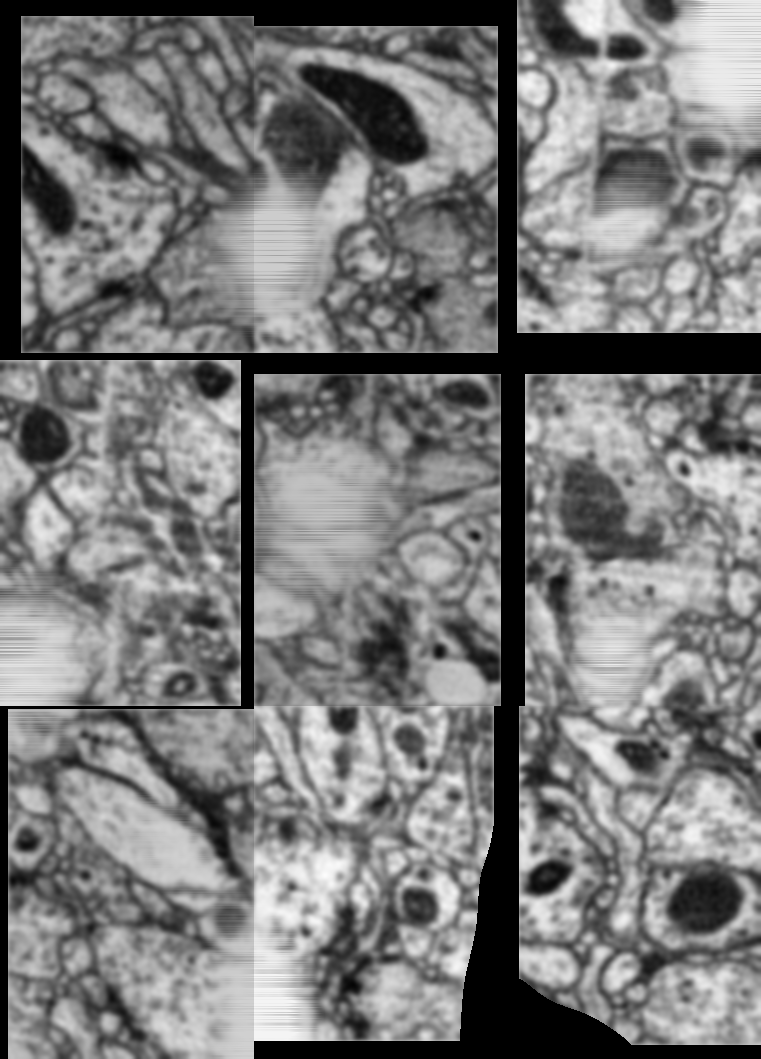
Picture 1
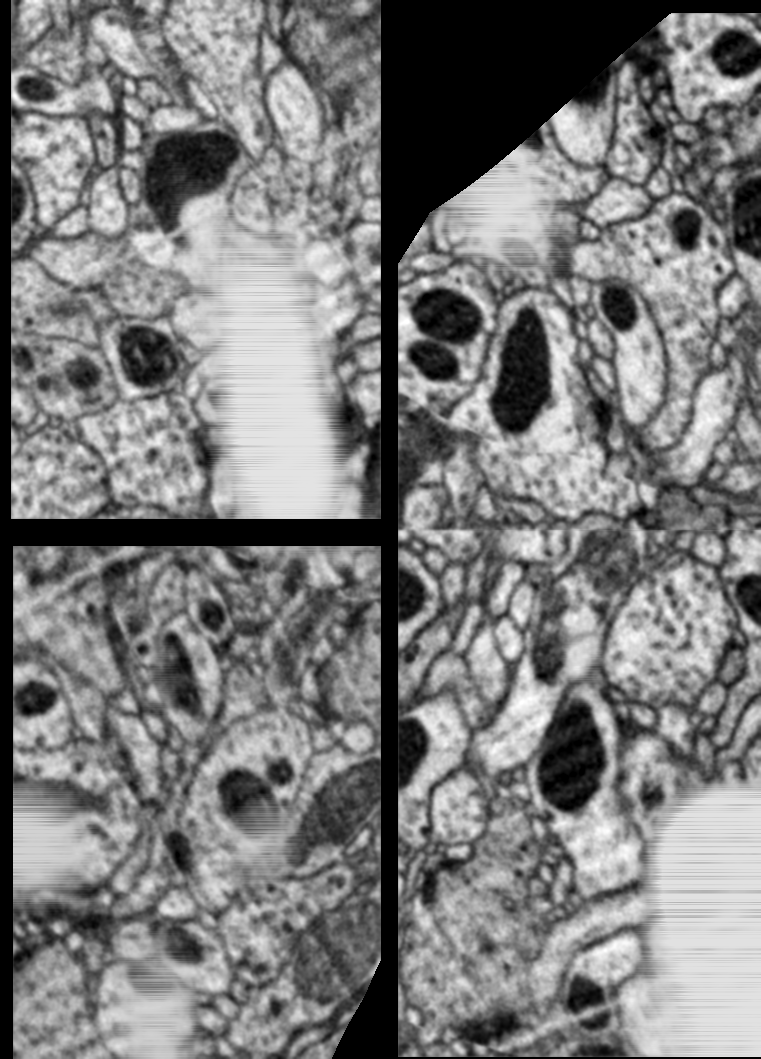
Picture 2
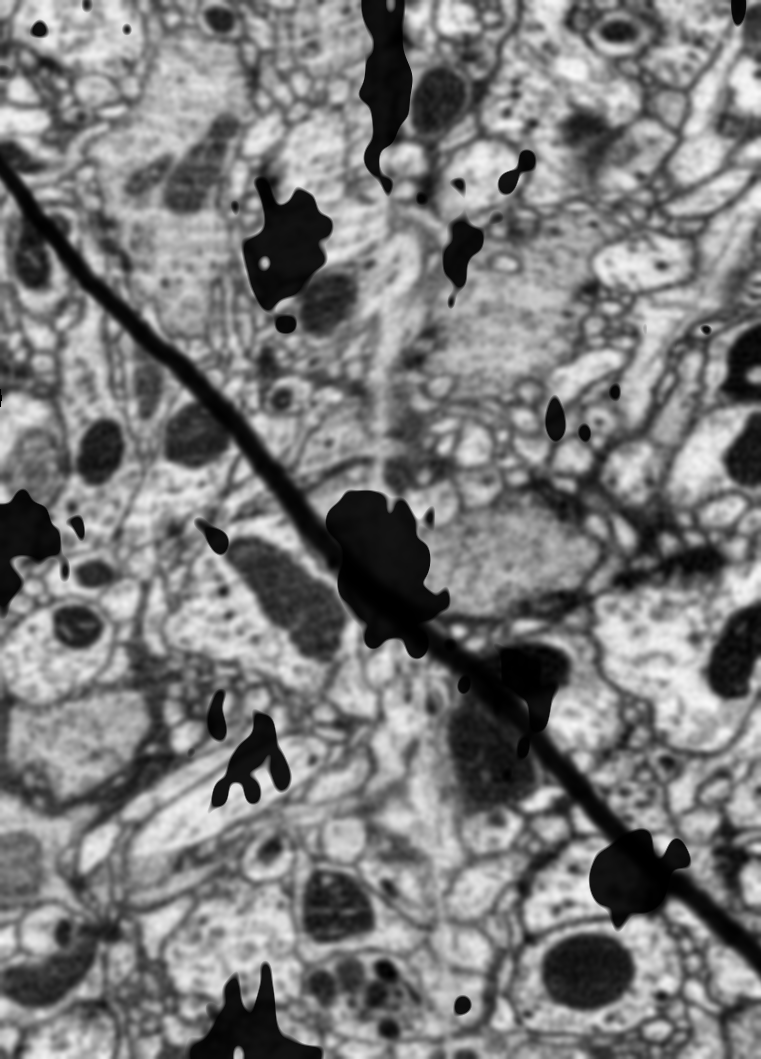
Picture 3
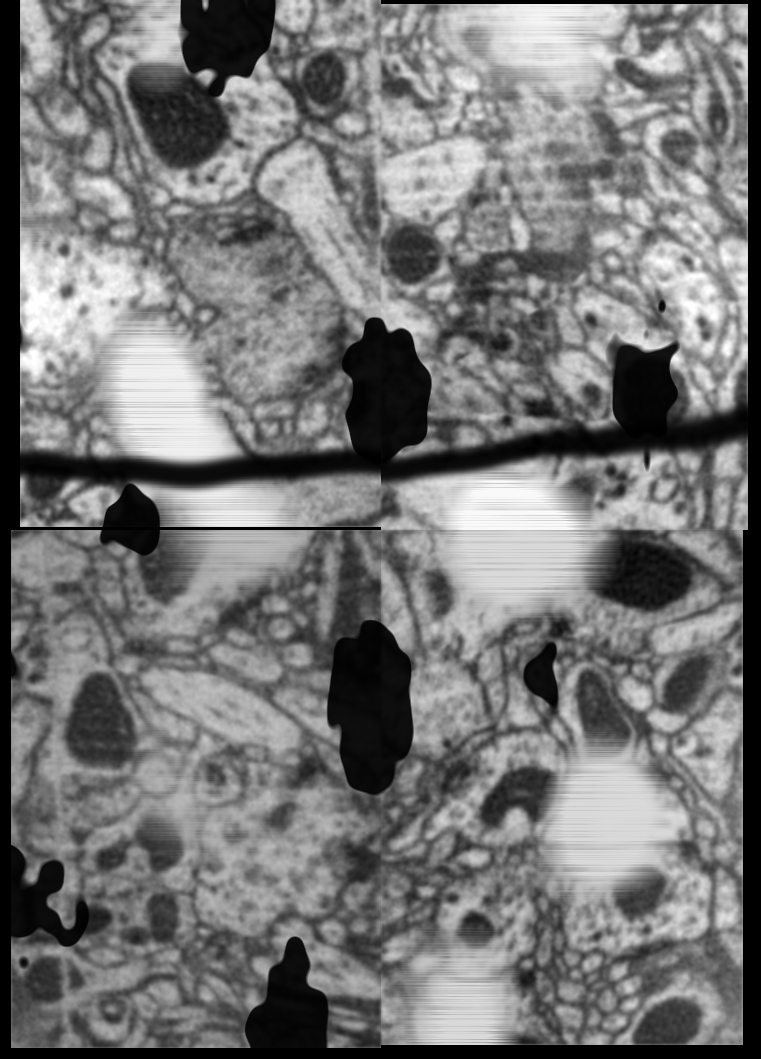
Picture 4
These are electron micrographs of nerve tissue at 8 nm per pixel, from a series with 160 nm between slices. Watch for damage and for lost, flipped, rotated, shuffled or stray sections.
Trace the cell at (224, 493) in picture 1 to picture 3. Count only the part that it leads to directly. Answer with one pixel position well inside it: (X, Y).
(306, 169)

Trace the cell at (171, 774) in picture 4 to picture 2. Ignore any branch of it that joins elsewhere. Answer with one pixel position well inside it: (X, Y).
(198, 319)

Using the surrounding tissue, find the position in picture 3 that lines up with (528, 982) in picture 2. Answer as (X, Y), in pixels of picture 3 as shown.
(432, 300)

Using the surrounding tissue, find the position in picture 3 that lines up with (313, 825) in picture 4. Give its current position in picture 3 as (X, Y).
(178, 911)

